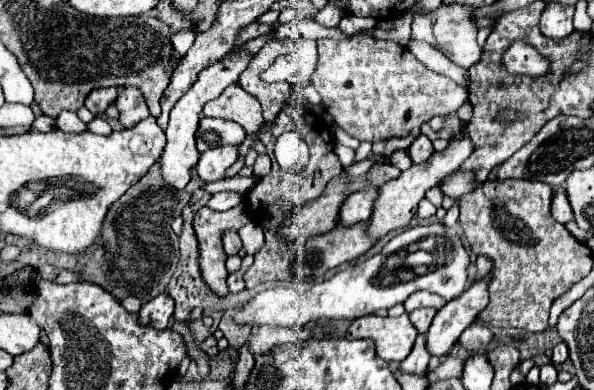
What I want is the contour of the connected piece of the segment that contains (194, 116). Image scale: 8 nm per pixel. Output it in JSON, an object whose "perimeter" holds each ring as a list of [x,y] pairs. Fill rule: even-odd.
{"perimeter":[[[246,43],[240,45],[236,51],[228,53],[224,59],[220,61],[214,61],[212,65],[208,65],[206,69],[200,71],[196,83],[188,89],[186,95],[182,95],[182,99],[172,107],[170,111],[170,123],[166,127],[166,137],[168,137],[168,143],[164,147],[164,153],[160,157],[162,161],[162,175],[166,179],[166,183],[170,183],[172,187],[176,189],[184,189],[190,181],[190,169],[198,163],[198,149],[196,149],[196,127],[198,127],[198,121],[200,121],[200,109],[214,97],[218,97],[228,85],[236,85],[242,71],[248,67],[248,61],[252,61],[252,53],[248,53],[246,49]]]}

